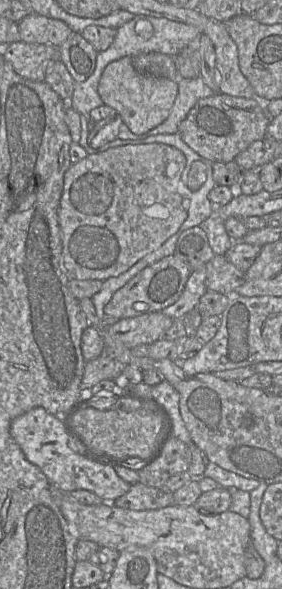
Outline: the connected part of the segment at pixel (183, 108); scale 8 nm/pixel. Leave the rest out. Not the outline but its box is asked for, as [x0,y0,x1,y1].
[146,74,215,136]

